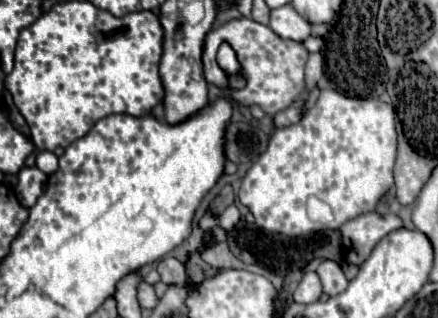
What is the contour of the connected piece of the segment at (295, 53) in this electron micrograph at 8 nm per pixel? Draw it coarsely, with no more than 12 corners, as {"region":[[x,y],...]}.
{"region":[[232,19],[206,35],[208,83],[228,93],[216,65],[224,41],[246,81],[232,99],[270,117],[300,97],[308,51],[268,25]]}

